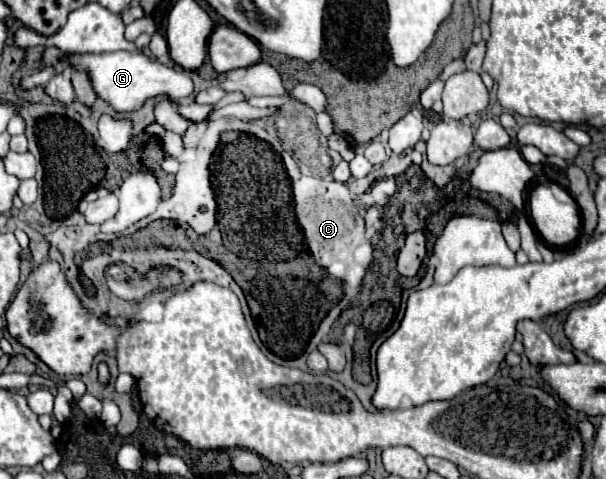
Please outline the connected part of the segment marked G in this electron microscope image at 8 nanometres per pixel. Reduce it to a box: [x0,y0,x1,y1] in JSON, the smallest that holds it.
[70,52,194,114]

